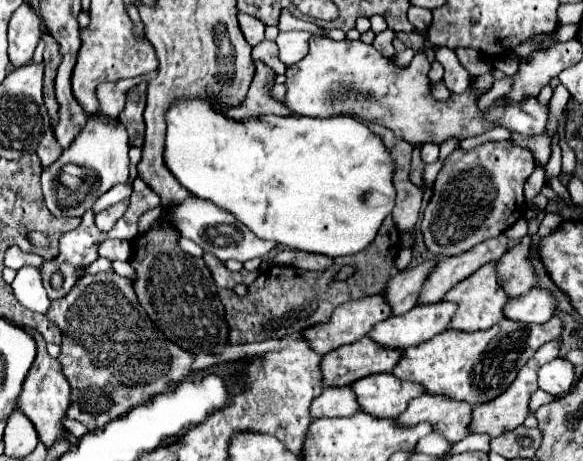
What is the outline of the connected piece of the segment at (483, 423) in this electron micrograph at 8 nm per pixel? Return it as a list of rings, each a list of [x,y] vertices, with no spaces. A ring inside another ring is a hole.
[[[550,341],[546,345],[542,345],[534,357],[520,369],[520,375],[514,379],[514,383],[508,387],[508,391],[504,391],[500,397],[484,403],[484,405],[476,405],[472,409],[472,427],[468,427],[468,433],[484,433],[484,435],[490,435],[490,437],[496,437],[496,435],[502,435],[506,431],[512,431],[516,429],[518,425],[524,423],[526,415],[528,415],[528,401],[530,401],[530,395],[538,389],[536,385],[536,371],[558,357],[558,343],[556,341]]]

